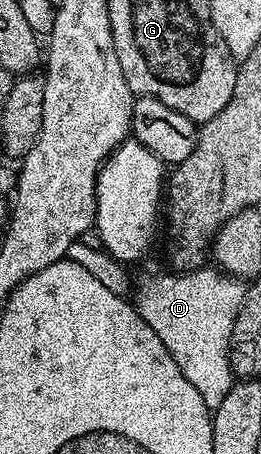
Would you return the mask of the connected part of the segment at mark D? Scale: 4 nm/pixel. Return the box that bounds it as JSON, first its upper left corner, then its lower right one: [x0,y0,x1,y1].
[136,267,245,409]

